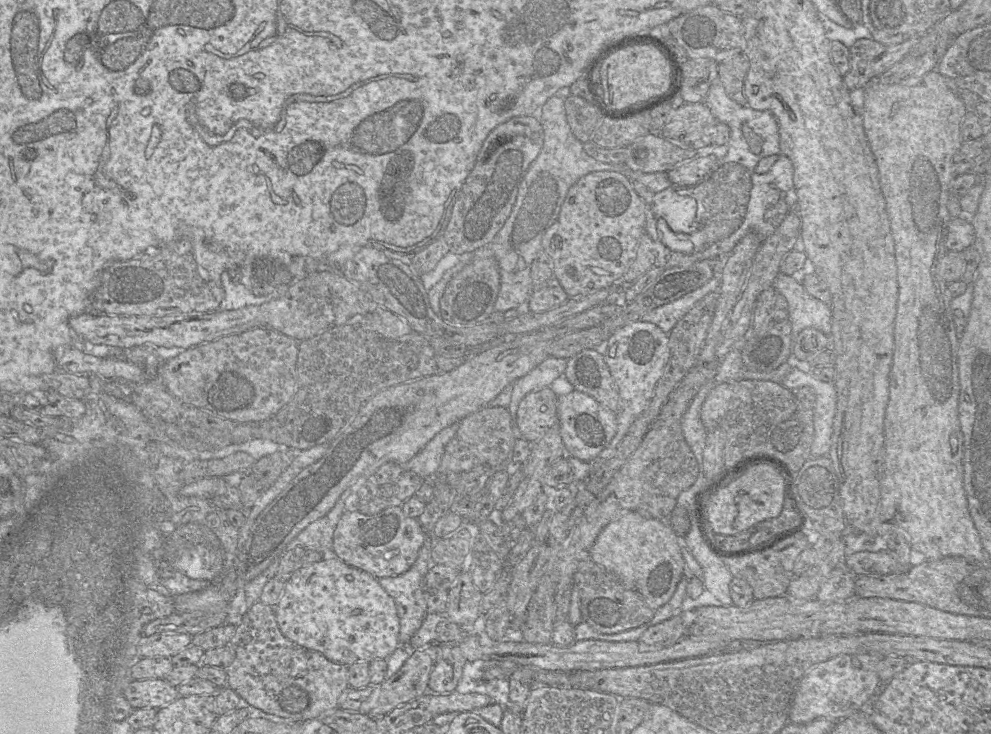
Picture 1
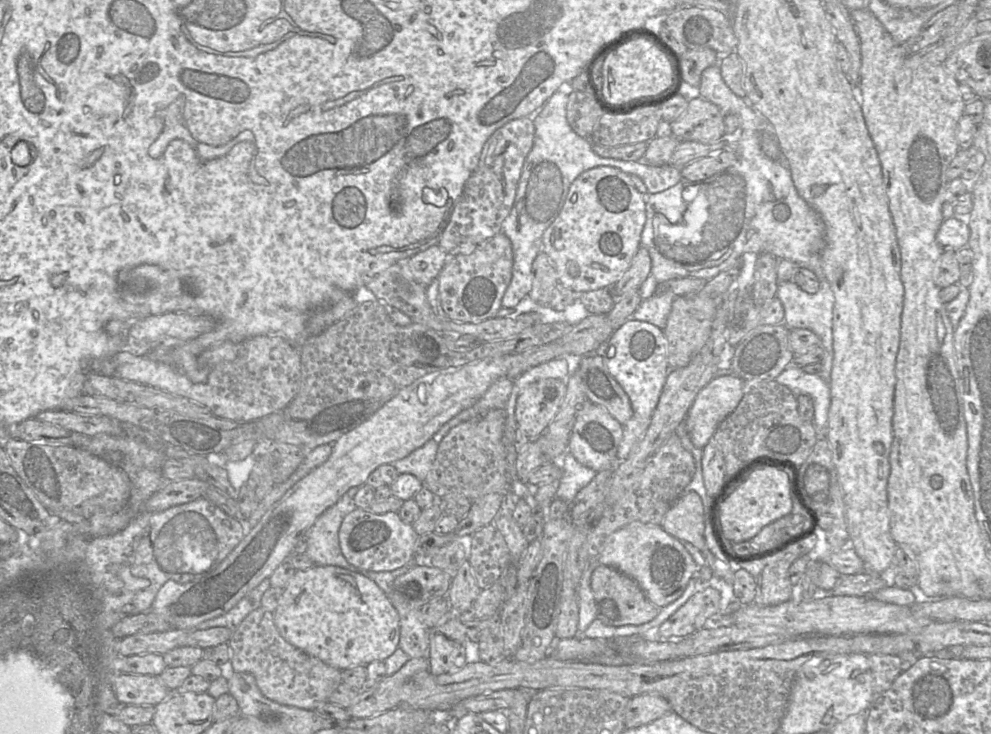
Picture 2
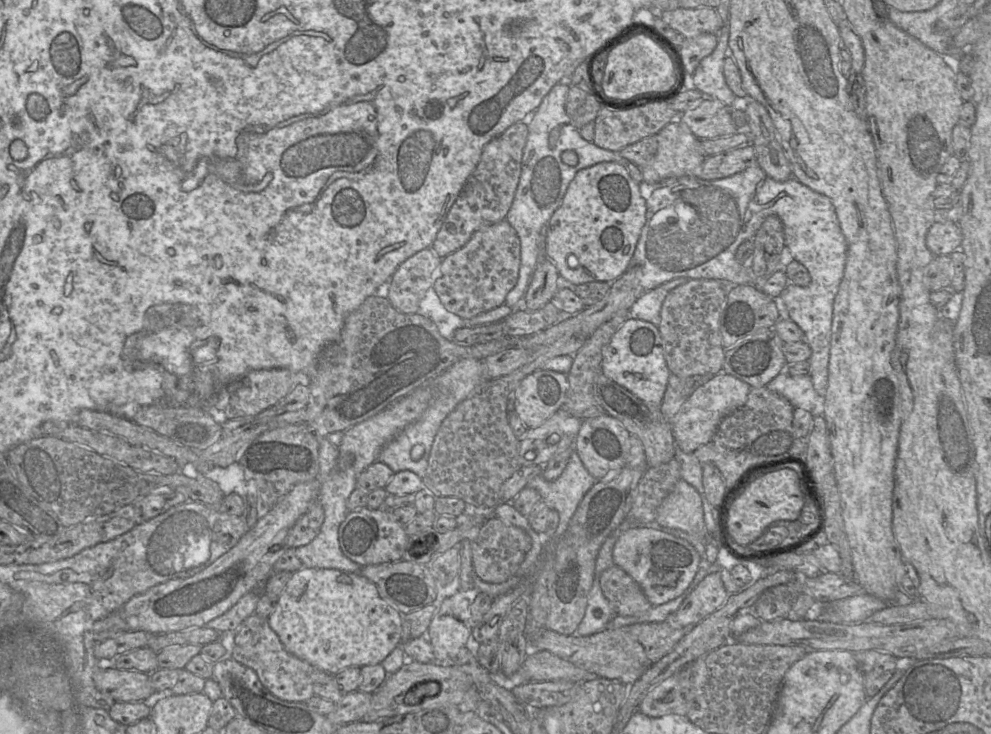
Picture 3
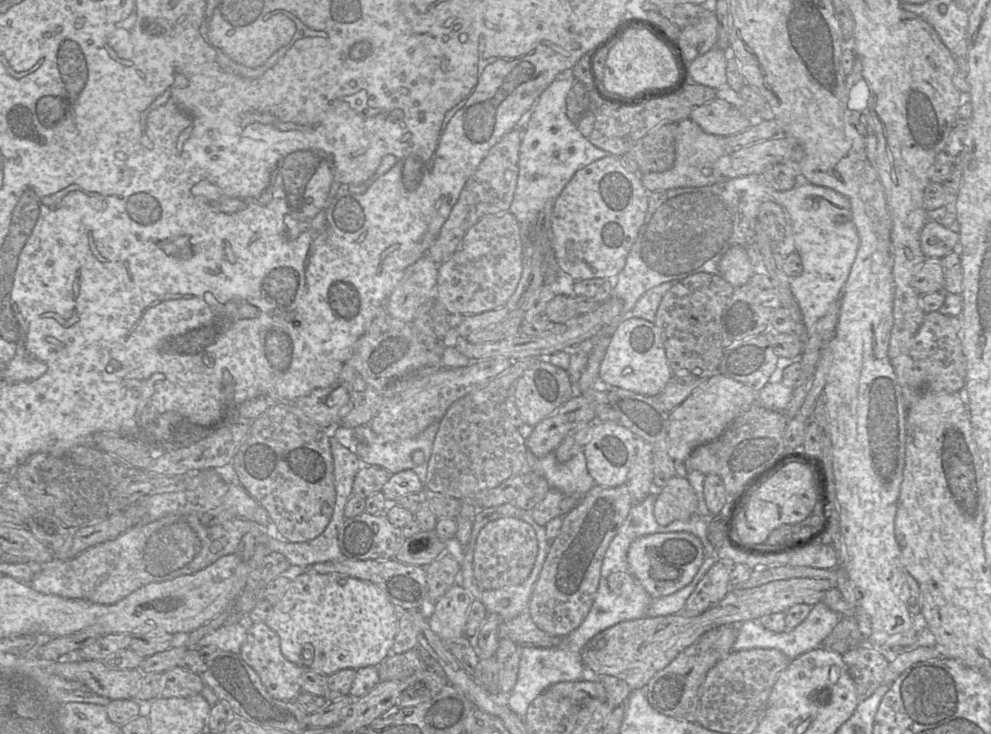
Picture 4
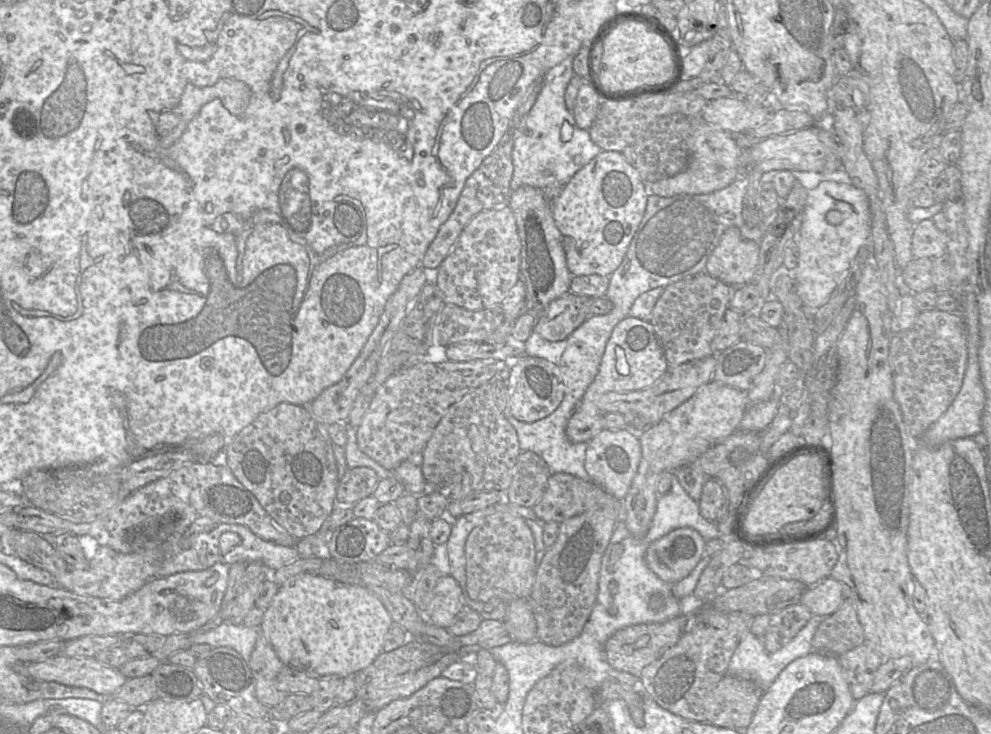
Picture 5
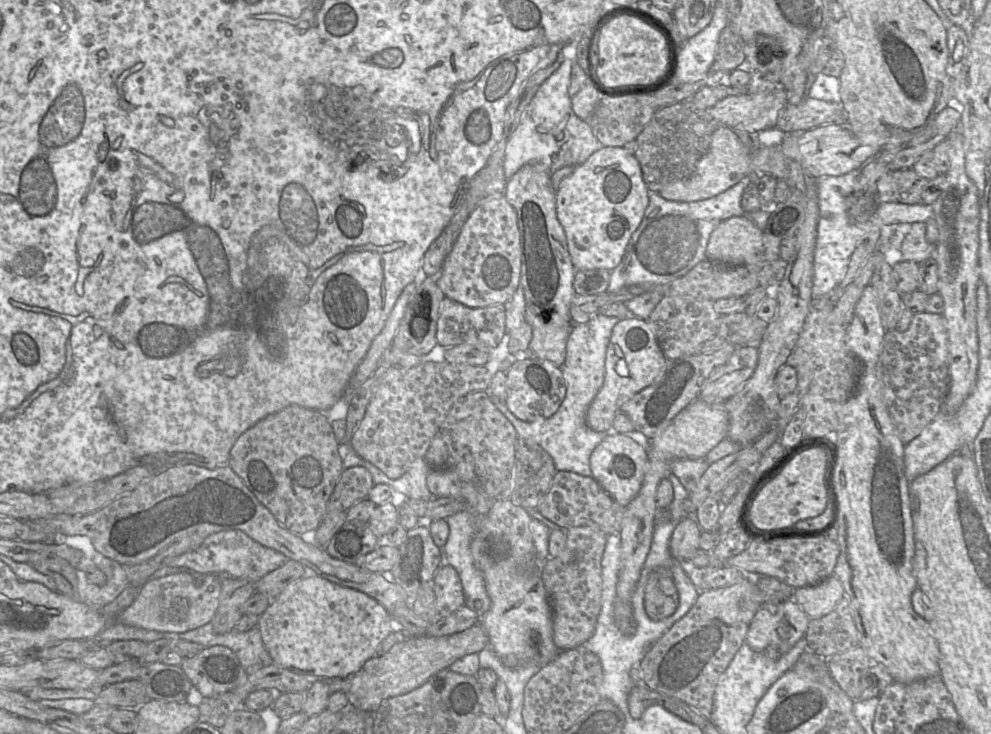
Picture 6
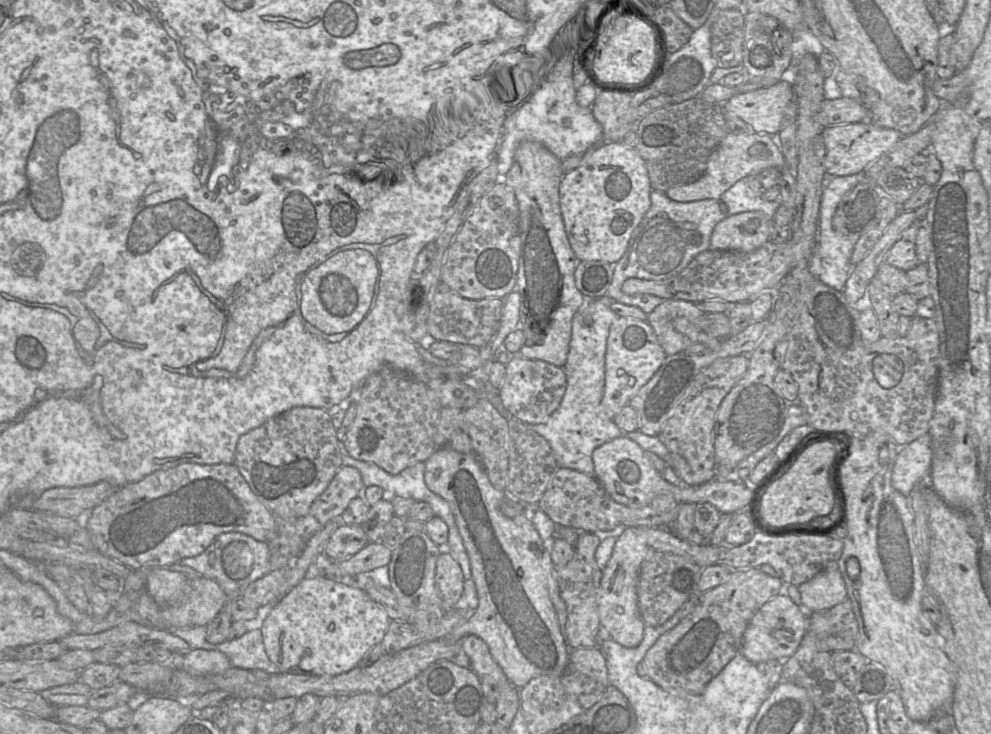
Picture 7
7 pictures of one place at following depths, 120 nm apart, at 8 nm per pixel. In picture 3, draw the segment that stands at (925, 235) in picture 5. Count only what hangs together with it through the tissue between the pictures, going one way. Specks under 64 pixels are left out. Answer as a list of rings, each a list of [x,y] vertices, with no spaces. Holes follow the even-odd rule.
[[[935,222],[927,232],[926,245],[934,256],[950,255],[960,248],[962,239],[962,231],[957,223]]]

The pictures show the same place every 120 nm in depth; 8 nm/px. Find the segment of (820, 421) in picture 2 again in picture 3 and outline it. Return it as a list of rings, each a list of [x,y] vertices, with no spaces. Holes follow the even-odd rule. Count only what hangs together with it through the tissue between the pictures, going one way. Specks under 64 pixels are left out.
[[[779,373],[766,387],[785,397],[794,408],[807,410],[813,417],[824,413],[824,397],[816,392],[810,375]]]

